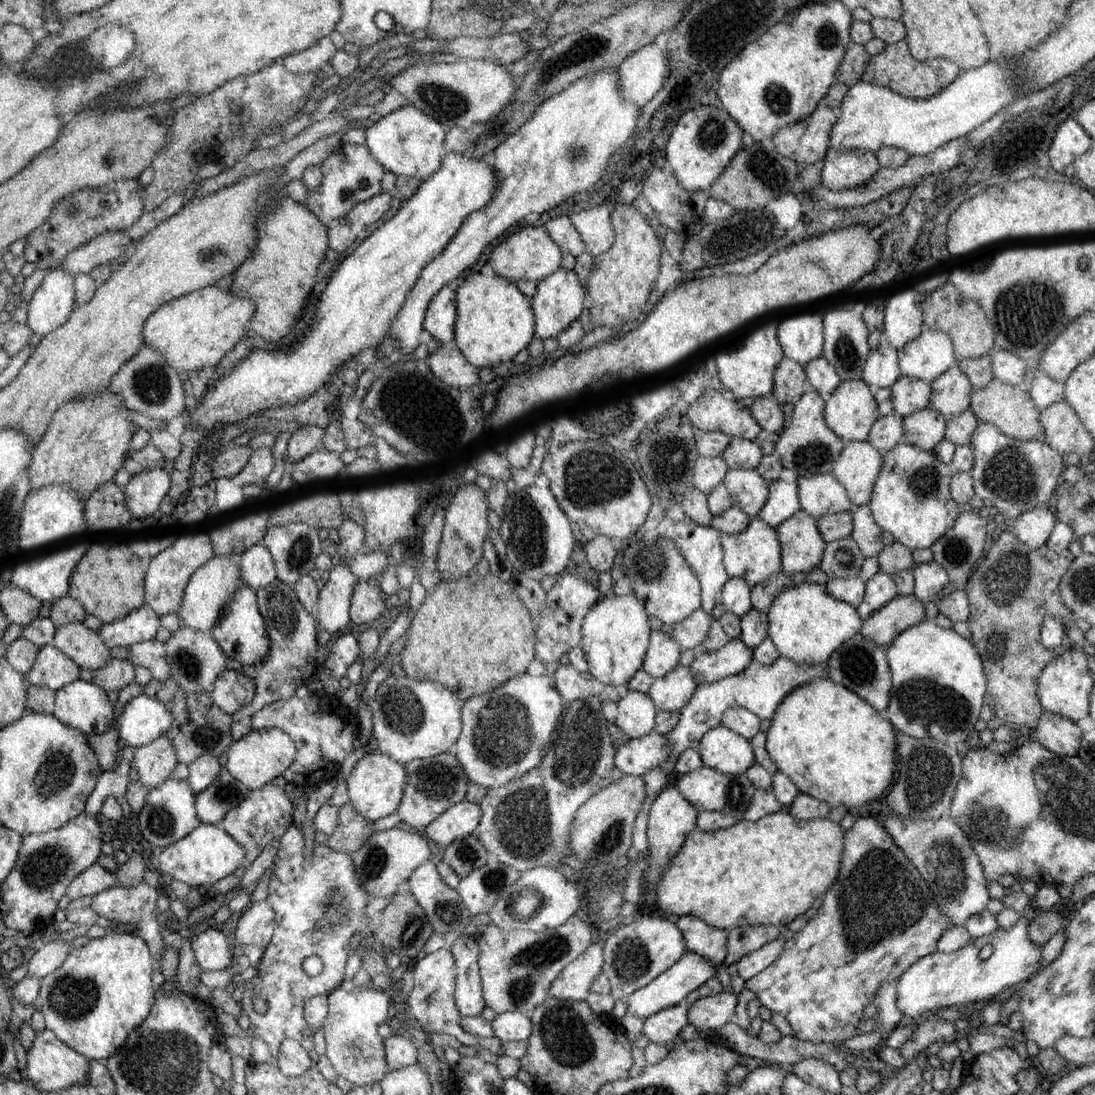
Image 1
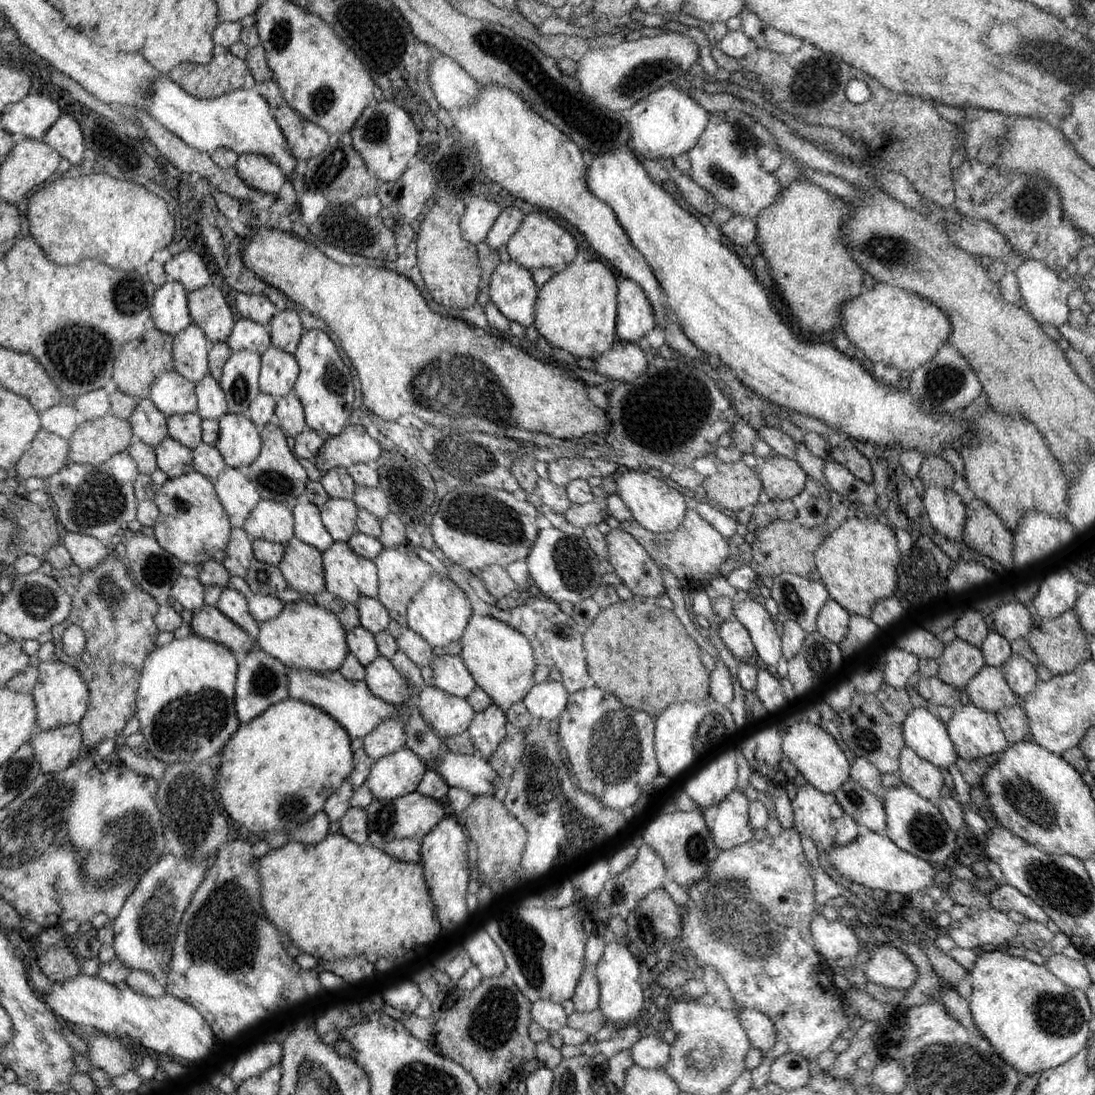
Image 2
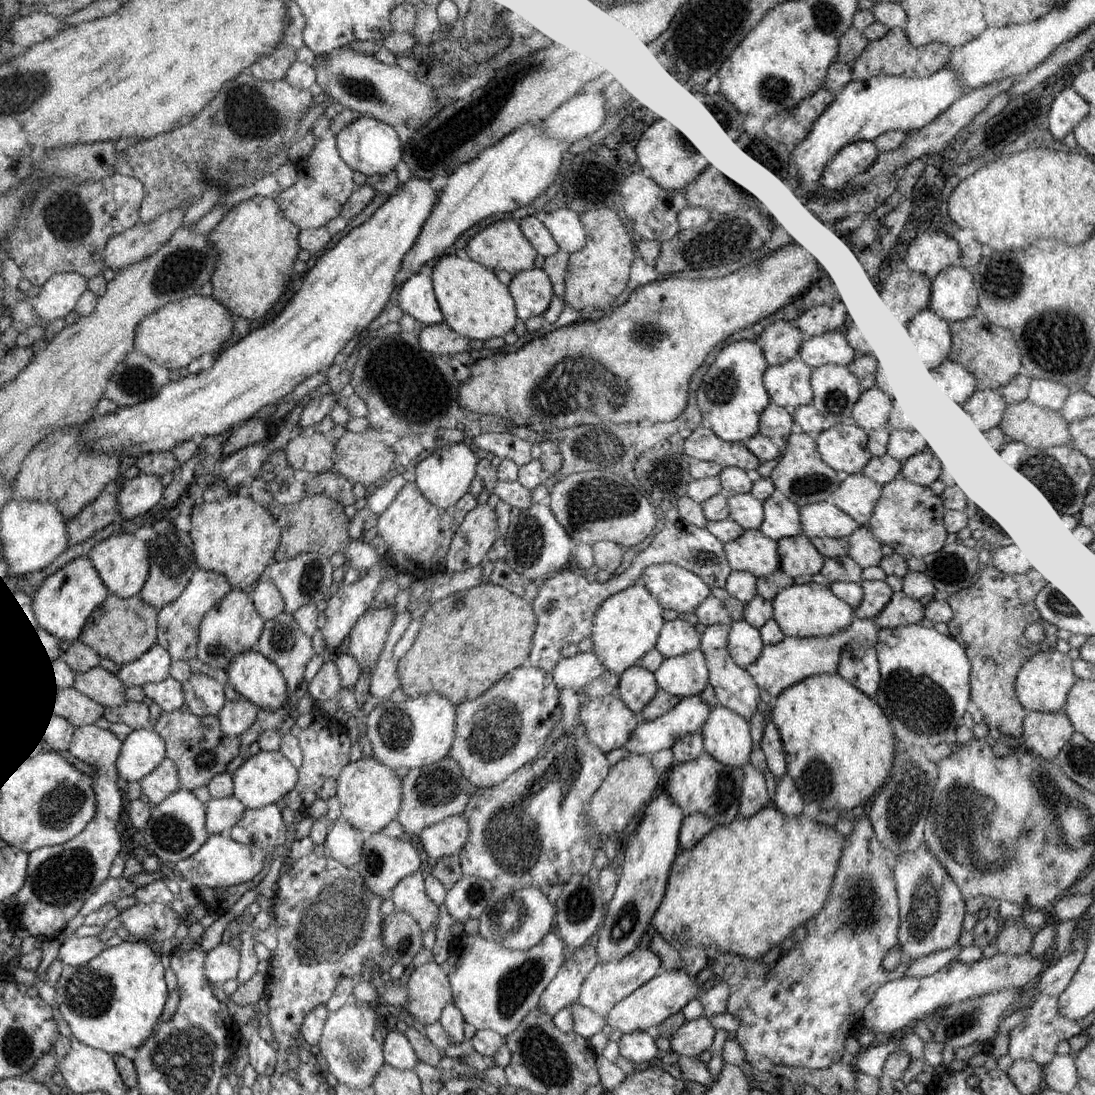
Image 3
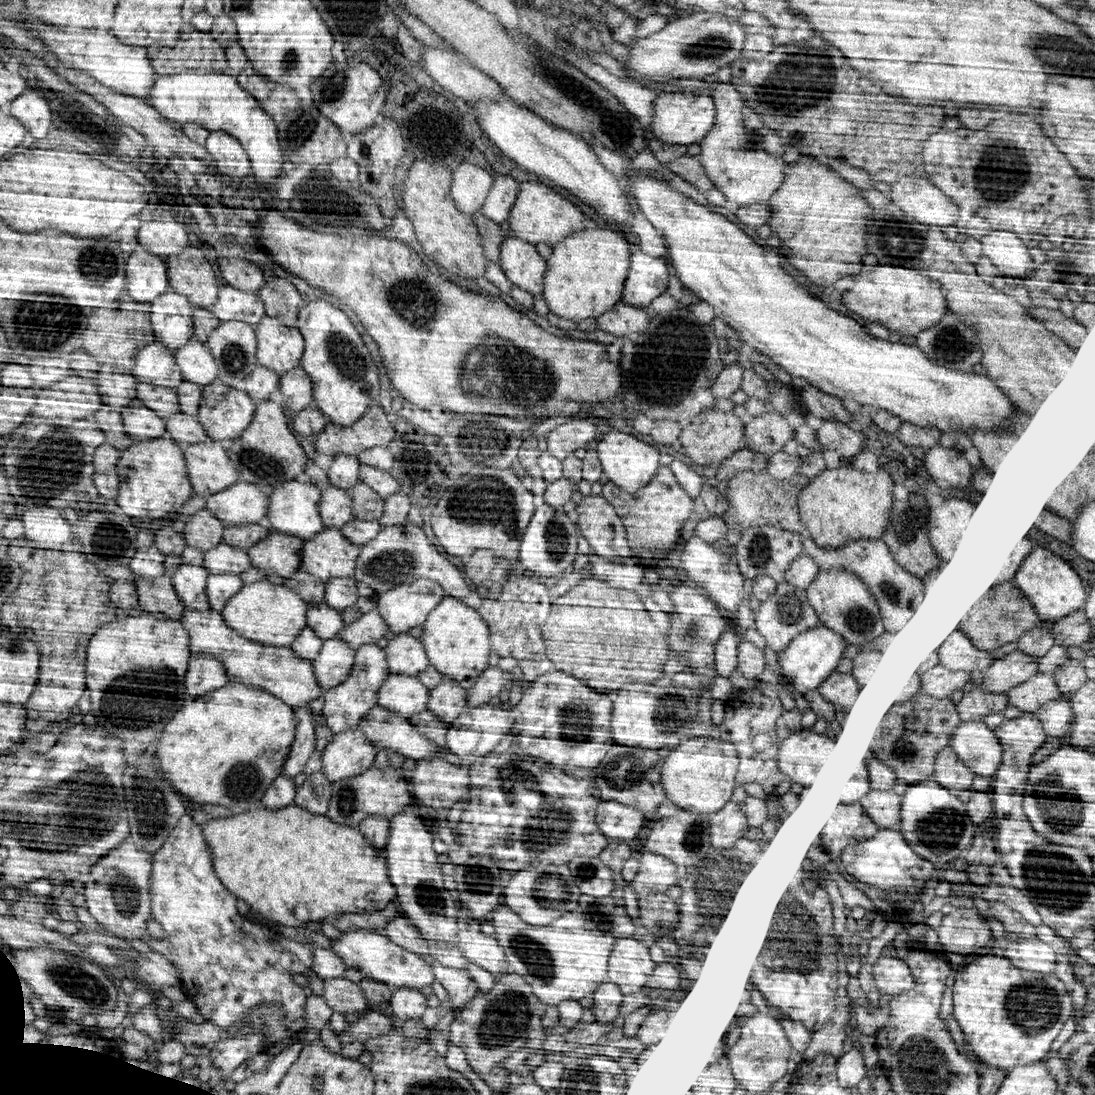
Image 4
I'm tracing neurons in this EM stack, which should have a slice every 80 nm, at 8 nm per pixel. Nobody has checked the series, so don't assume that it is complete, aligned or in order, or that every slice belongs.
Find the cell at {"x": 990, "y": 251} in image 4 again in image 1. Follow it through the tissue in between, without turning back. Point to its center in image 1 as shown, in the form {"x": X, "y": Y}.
{"x": 49, "y": 308}

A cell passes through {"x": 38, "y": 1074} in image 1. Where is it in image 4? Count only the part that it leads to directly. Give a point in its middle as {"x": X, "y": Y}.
{"x": 1028, "y": 1087}

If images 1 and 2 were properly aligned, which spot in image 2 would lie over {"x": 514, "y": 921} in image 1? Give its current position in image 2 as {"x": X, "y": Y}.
{"x": 550, "y": 902}

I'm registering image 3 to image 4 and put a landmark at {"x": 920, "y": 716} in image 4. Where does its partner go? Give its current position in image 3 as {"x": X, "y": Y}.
{"x": 187, "y": 726}

